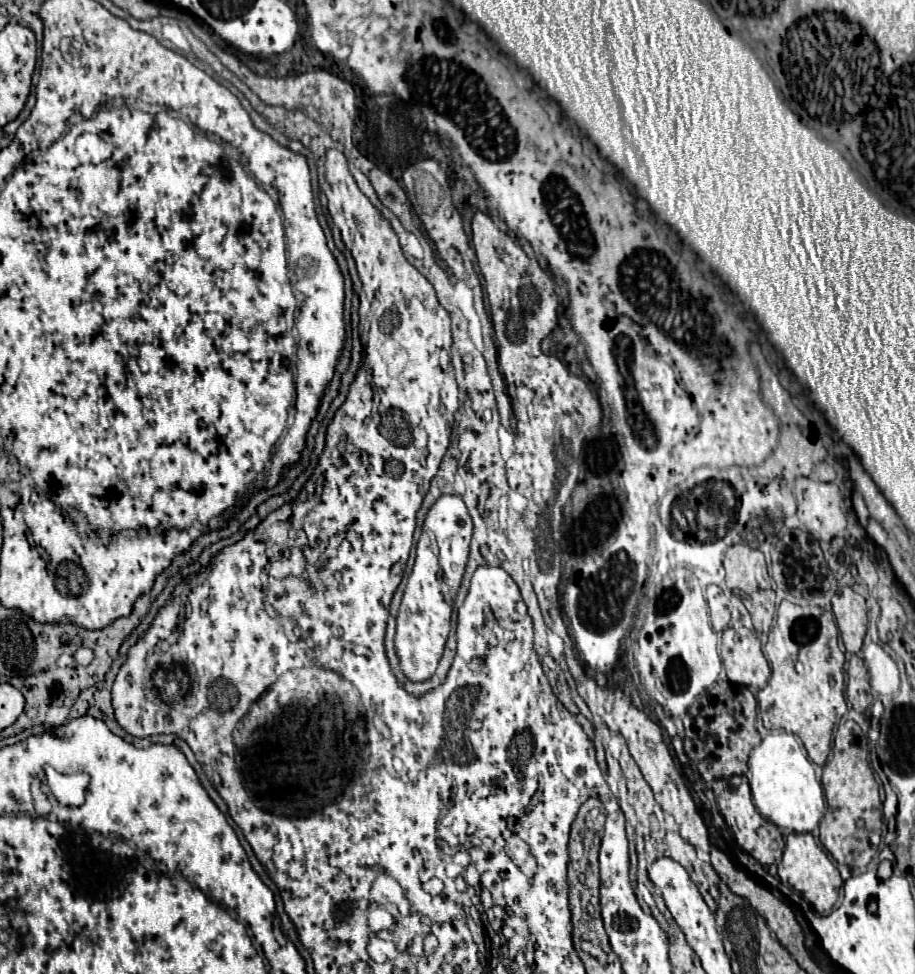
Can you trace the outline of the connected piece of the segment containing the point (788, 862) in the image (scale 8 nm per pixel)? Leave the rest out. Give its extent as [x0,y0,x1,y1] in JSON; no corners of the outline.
[779,834,843,912]

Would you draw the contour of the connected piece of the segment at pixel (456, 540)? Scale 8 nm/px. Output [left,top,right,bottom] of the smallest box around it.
[395,496,473,682]

